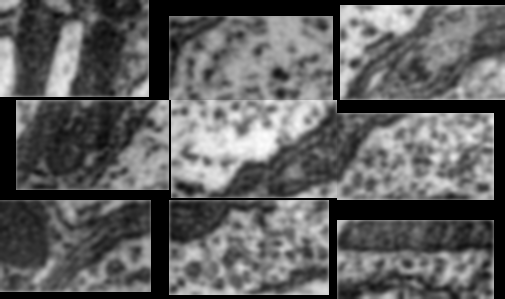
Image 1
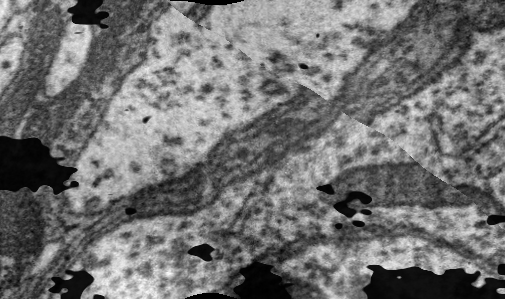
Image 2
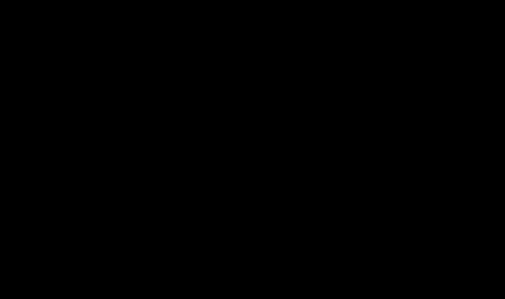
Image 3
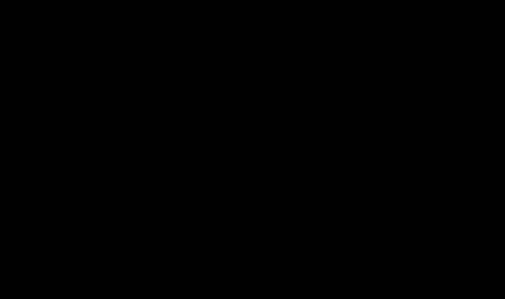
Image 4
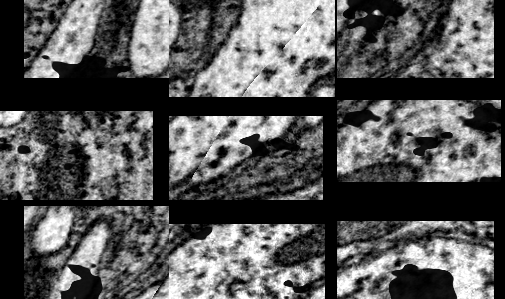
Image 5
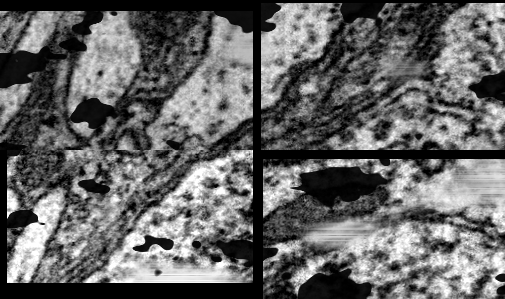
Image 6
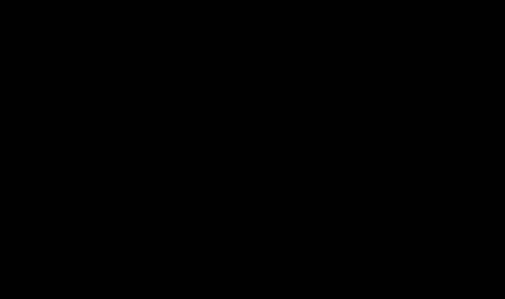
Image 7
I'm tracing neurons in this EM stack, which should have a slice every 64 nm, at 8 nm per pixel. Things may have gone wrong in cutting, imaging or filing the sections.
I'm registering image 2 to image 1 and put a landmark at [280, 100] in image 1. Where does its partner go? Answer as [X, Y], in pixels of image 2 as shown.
[256, 81]

